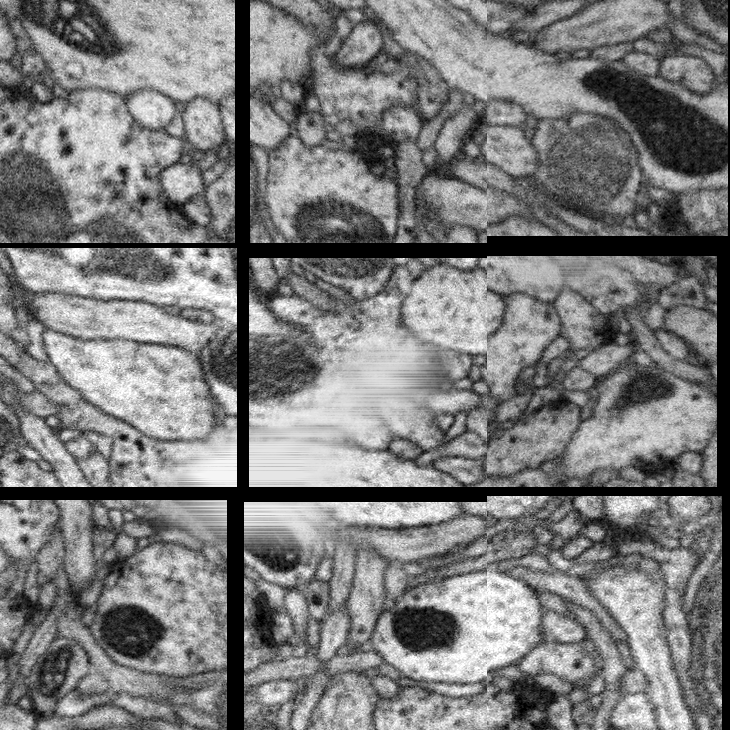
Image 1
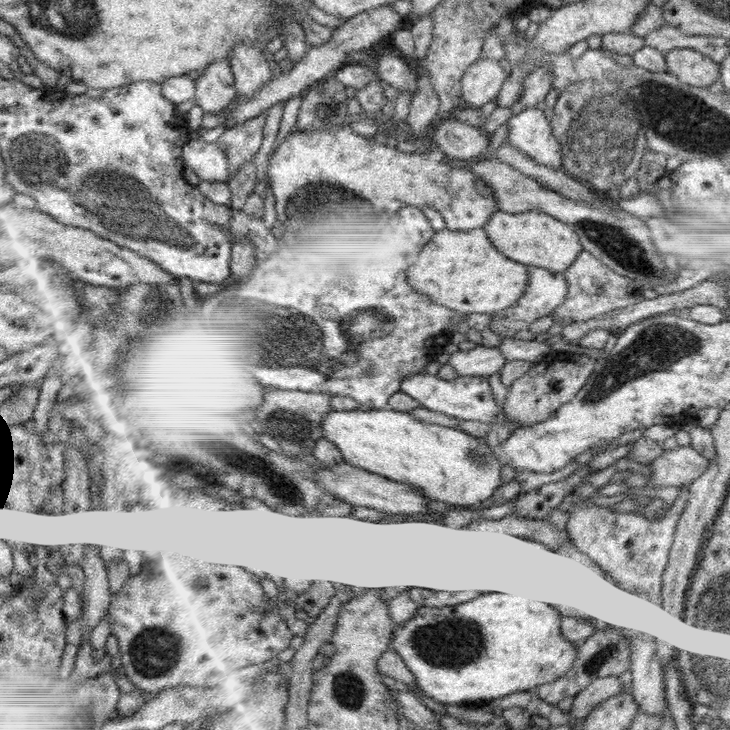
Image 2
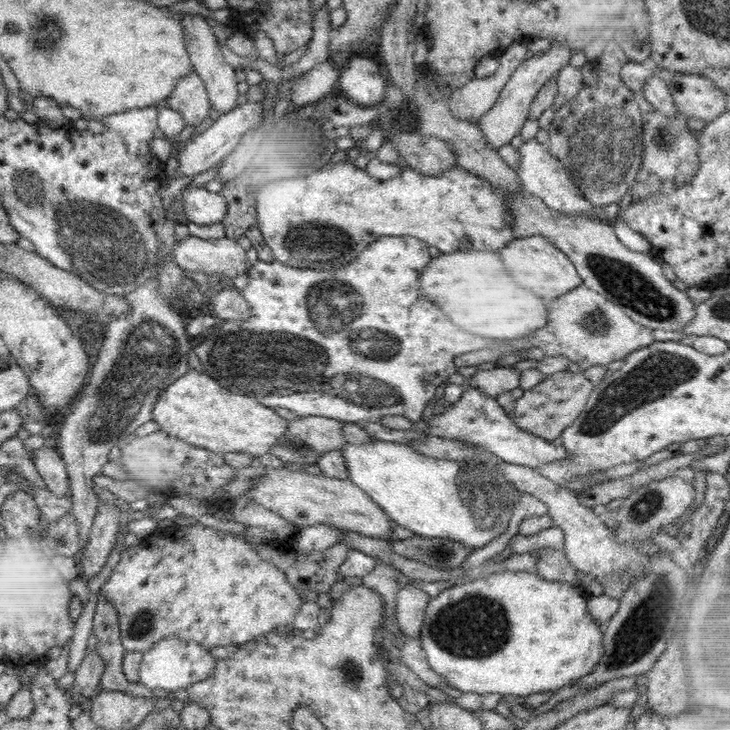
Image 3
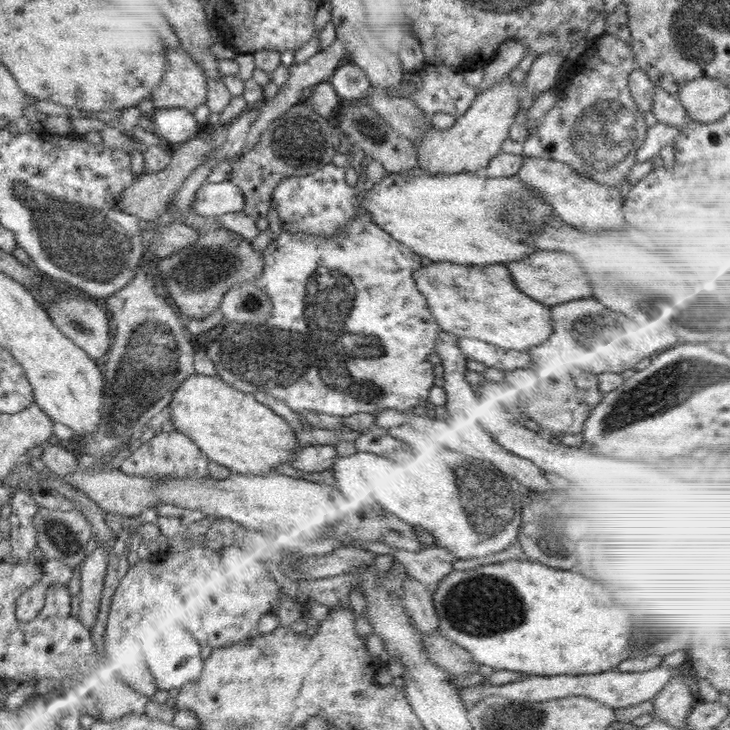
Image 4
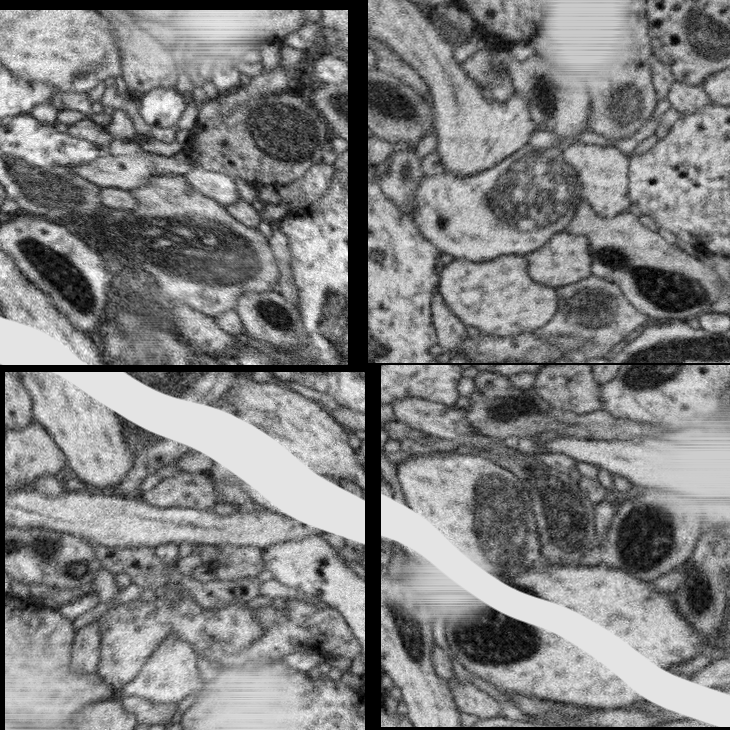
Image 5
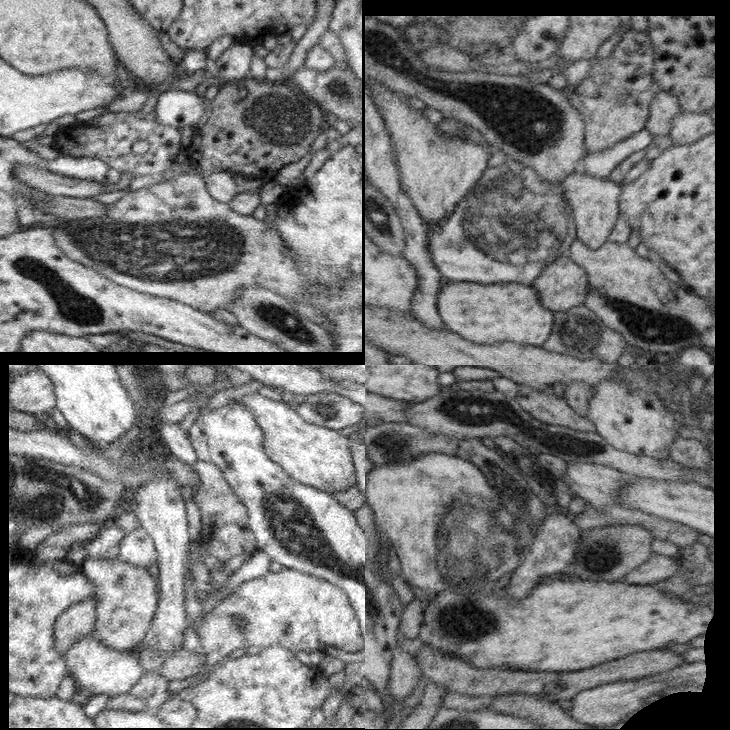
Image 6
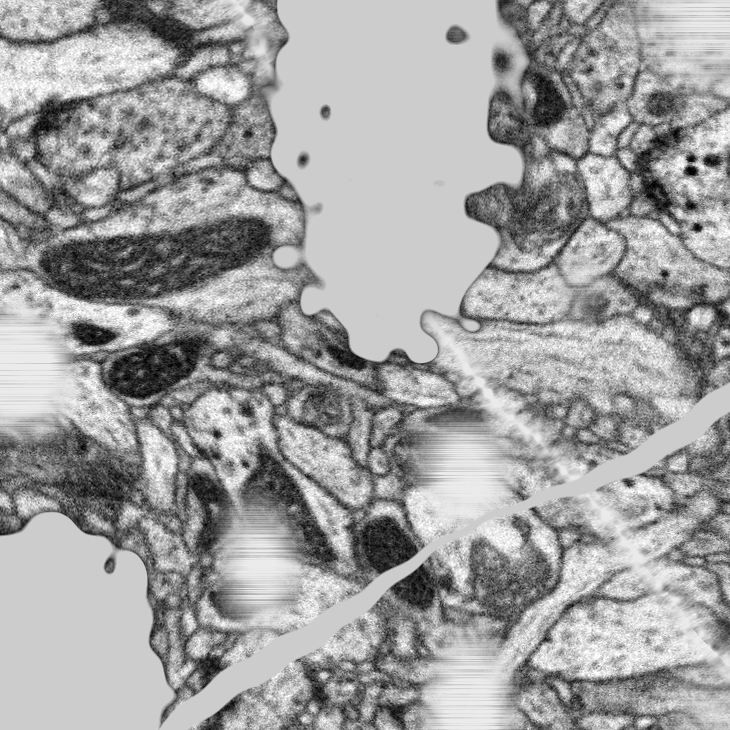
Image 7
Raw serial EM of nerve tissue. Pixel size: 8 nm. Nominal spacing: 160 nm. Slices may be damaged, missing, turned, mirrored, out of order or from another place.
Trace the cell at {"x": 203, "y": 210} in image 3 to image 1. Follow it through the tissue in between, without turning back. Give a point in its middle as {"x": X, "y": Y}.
{"x": 182, "y": 182}

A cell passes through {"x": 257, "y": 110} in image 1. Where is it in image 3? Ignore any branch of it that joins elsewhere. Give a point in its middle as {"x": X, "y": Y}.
{"x": 220, "y": 78}

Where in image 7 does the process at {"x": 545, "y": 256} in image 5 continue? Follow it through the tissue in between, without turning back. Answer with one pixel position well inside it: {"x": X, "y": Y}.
{"x": 589, "y": 254}

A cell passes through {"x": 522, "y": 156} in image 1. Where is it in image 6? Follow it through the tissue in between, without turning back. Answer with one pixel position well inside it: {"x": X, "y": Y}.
{"x": 596, "y": 208}

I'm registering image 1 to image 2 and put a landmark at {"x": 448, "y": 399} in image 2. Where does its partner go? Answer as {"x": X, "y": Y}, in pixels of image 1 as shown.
{"x": 446, "y": 444}

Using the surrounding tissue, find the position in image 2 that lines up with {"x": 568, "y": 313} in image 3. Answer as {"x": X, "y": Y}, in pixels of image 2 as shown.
{"x": 569, "y": 285}

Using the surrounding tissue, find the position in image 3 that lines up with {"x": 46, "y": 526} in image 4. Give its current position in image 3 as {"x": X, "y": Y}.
{"x": 35, "y": 520}

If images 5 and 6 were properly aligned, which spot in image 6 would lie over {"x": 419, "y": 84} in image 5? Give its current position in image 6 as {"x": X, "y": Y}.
{"x": 370, "y": 112}

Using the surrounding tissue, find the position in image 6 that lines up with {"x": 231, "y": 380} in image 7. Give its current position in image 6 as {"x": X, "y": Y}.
{"x": 228, "y": 388}

